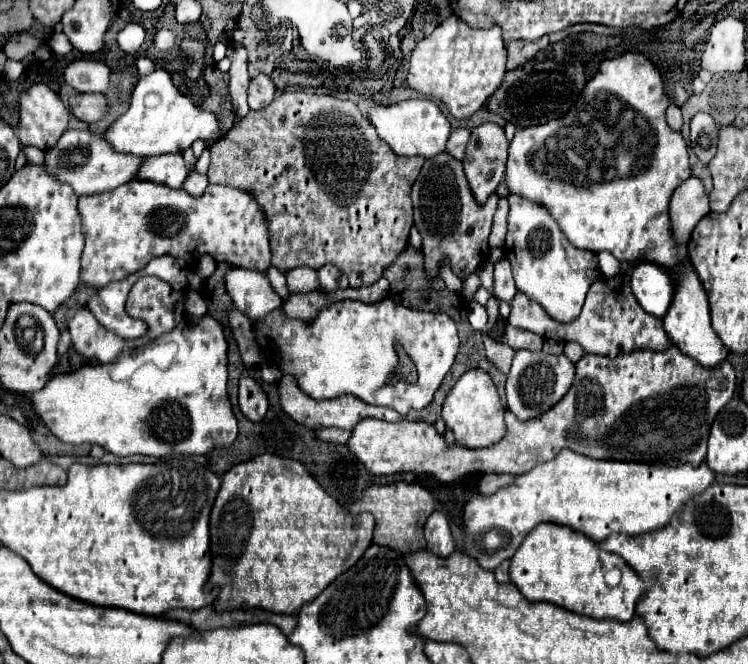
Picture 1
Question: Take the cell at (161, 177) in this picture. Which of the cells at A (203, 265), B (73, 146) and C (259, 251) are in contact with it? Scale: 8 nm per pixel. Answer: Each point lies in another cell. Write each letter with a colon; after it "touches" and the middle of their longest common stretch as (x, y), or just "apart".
A: apart
B: touches (136, 168)
C: touches (158, 183)

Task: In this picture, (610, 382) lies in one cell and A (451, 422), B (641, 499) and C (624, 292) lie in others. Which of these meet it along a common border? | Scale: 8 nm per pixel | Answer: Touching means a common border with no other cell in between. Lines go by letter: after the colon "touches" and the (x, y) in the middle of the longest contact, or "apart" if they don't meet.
A: touches (489, 445)
B: touches (610, 459)
C: touches (628, 353)

